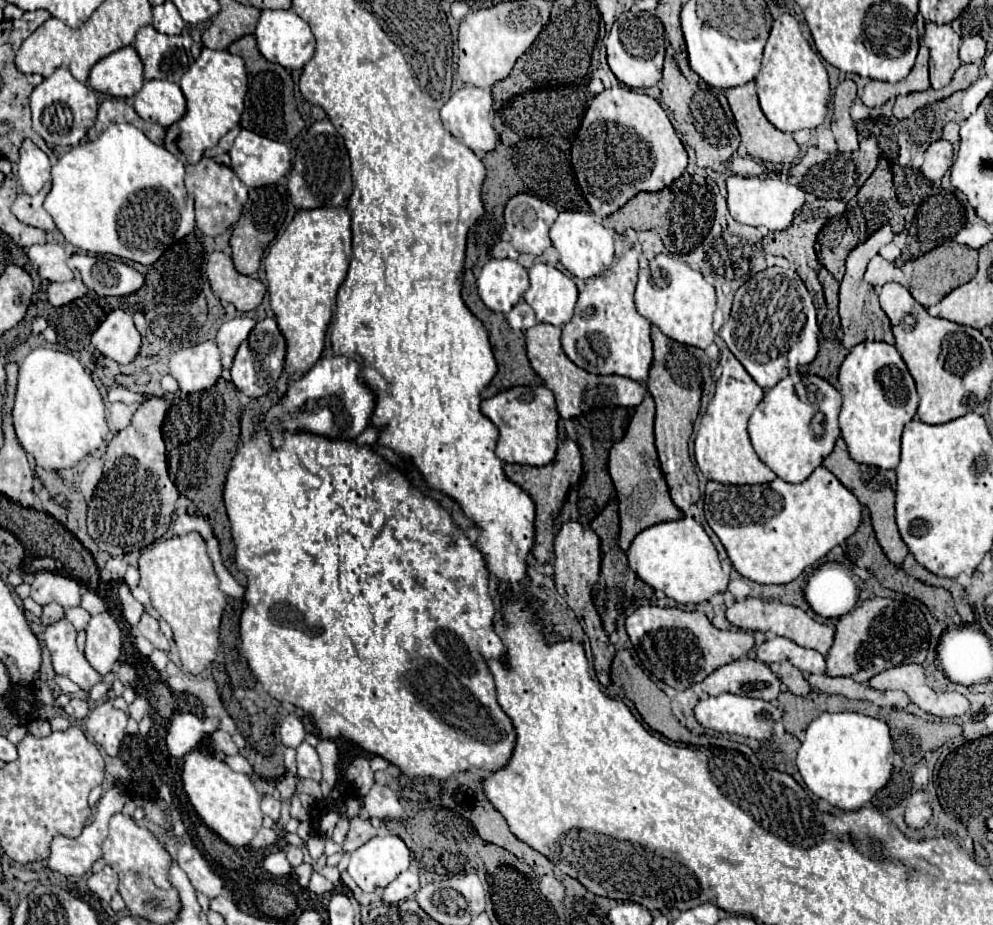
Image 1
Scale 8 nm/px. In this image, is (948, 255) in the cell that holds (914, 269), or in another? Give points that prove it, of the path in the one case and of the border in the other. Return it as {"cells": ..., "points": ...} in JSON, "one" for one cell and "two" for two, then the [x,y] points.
{"cells":"one","points":[[931,260]]}

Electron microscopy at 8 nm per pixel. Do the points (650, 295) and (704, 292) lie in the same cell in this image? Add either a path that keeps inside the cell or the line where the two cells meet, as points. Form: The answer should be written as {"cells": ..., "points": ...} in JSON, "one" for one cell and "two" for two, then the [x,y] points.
{"cells":"one","points":[[664,293]]}

